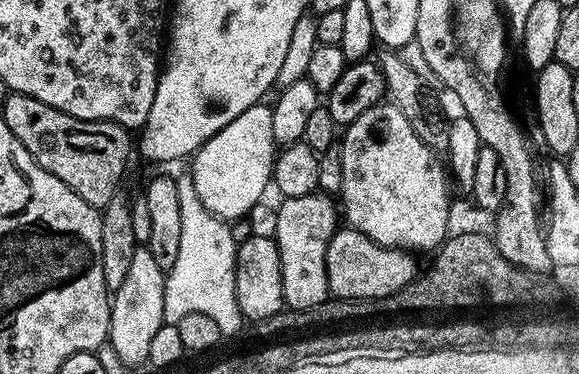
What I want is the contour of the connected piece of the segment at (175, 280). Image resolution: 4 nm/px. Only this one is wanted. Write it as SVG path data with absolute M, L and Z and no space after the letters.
M191 176L176 177L178 187L178 204L182 206L182 239L178 242L178 259L174 259L174 267L167 270L164 279L164 319L165 322L175 323L182 319L182 315L201 313L210 315L214 323L218 323L218 331L225 338L232 337L239 331L245 319L240 313L238 299L234 291L234 267L236 266L237 238L232 238L233 227L227 220L216 217L199 201L192 186Z

